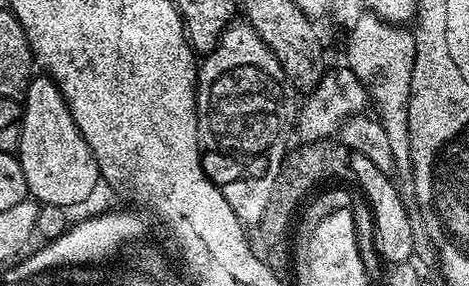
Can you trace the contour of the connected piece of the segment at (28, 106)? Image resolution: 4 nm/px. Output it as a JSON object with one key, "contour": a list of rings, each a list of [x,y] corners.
{"contour":[[[38,75],[30,82],[24,98],[22,138],[16,156],[24,167],[29,196],[42,205],[73,207],[88,200],[100,185],[96,159],[76,127],[58,85],[49,76]]]}

